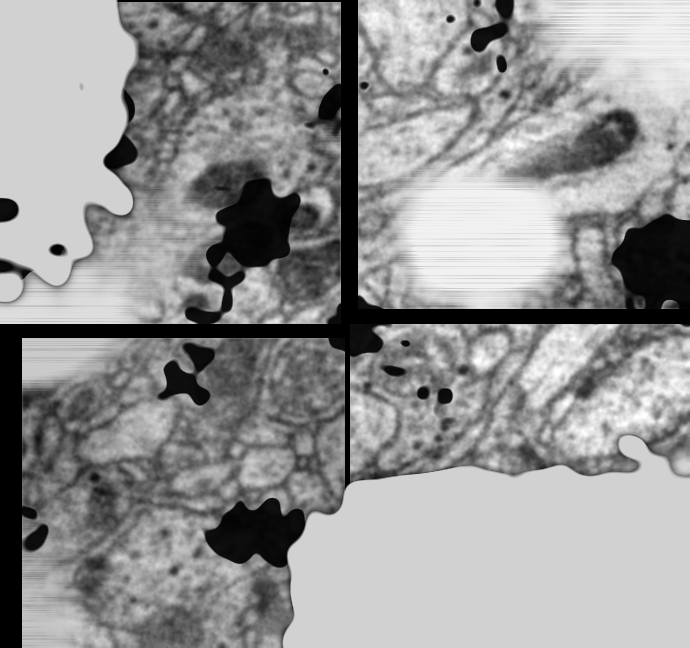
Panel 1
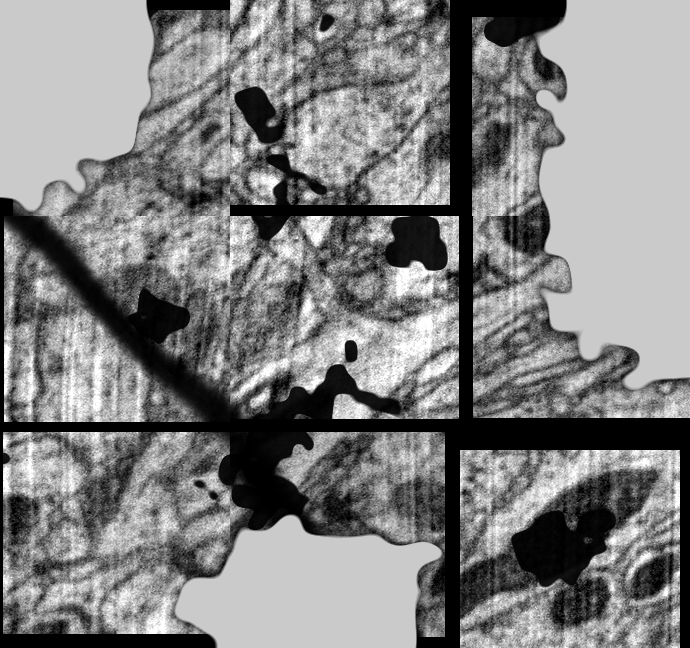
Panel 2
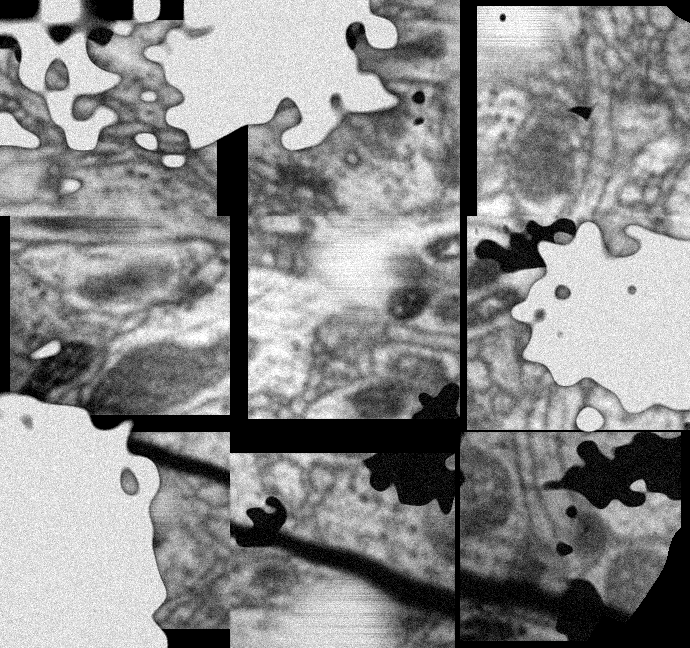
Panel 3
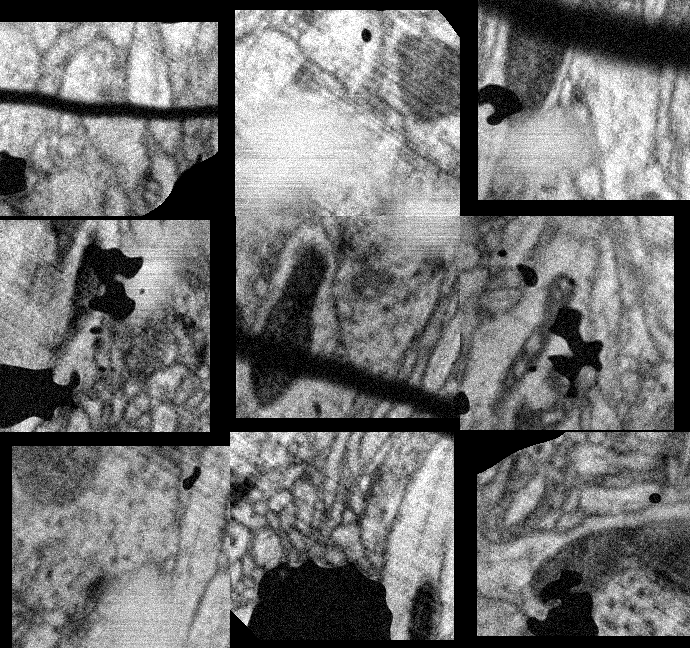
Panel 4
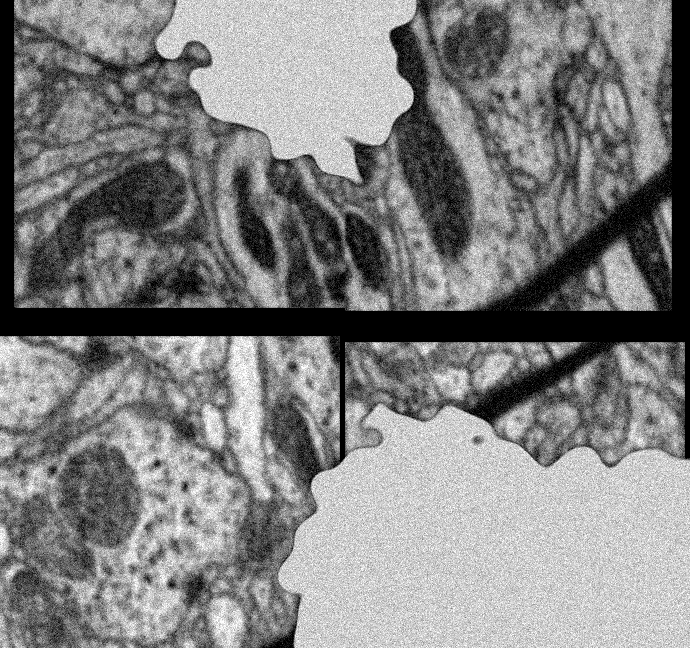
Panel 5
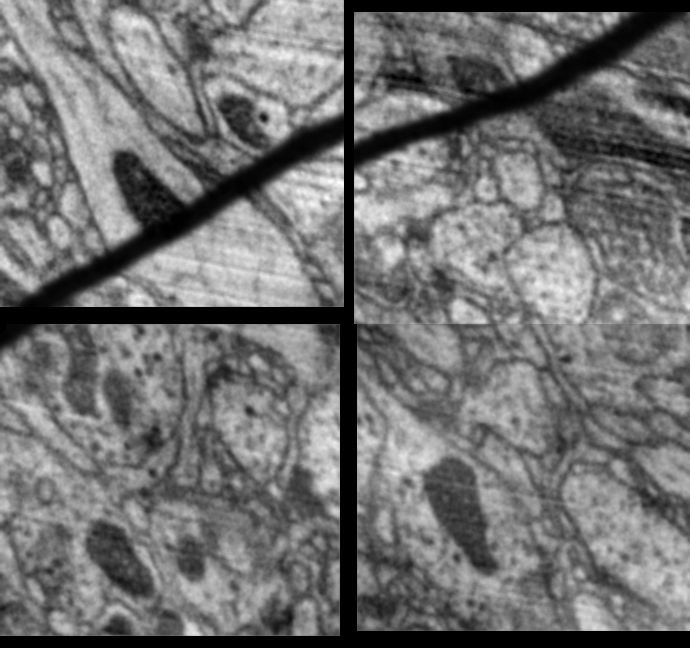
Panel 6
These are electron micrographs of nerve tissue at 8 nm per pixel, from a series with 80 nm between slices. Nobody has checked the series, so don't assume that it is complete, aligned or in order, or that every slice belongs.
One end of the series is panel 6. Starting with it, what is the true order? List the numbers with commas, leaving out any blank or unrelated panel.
6, 1, 4, 2, 5, 3

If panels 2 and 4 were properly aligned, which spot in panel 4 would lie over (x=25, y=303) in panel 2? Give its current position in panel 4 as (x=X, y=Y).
(x=366, y=104)

